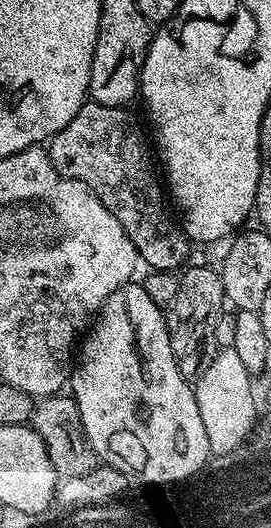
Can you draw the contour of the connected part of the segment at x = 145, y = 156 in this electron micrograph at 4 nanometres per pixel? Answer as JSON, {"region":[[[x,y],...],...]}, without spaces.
{"region":[[[92,101],[85,102],[79,109],[79,113],[75,113],[75,117],[71,117],[71,121],[67,121],[65,128],[48,140],[49,159],[61,176],[87,185],[87,189],[91,189],[91,193],[95,193],[95,197],[99,197],[99,201],[112,213],[115,221],[119,221],[119,225],[123,225],[127,237],[131,237],[140,262],[144,266],[146,263],[146,268],[155,271],[176,272],[186,266],[191,241],[185,236],[185,232],[178,225],[174,216],[173,219],[169,216],[171,203],[167,198],[167,183],[163,178],[162,168],[155,158],[154,148],[147,135],[147,140],[145,140],[140,125],[127,112],[125,107],[99,105]]]}

